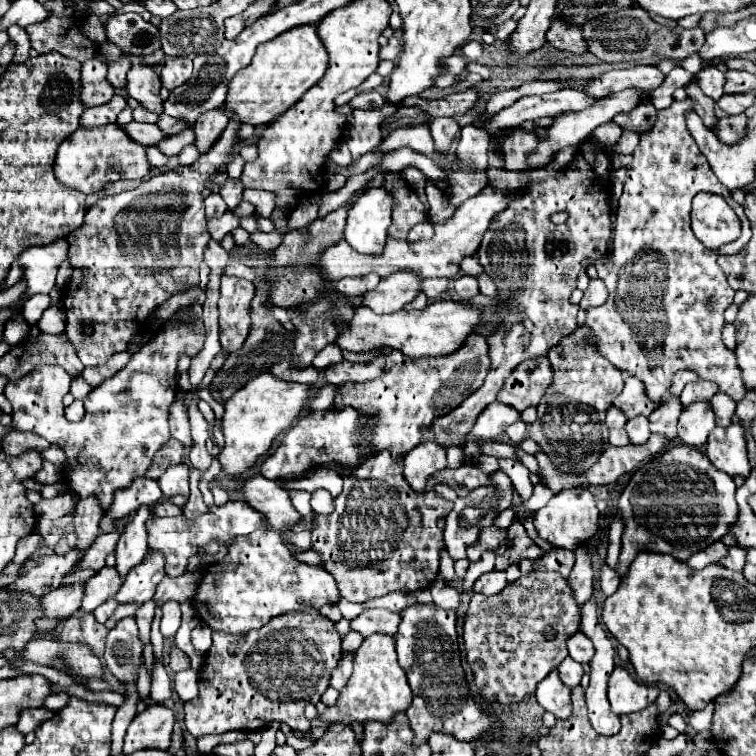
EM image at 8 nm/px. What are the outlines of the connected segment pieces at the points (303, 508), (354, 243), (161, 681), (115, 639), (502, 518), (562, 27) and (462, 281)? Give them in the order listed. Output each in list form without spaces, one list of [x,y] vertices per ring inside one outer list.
[[[289,491],[289,495],[291,495],[291,501],[293,501],[295,509],[297,509],[301,515],[311,513],[311,505],[309,505],[311,493],[305,493],[305,491]]]
[[[383,187],[359,191],[347,217],[345,241],[363,255],[381,255],[387,243],[393,207],[393,195]]]
[[[155,661],[153,665],[153,683],[151,683],[151,693],[149,693],[149,699],[153,703],[165,703],[169,697],[171,697],[171,679],[165,671],[165,667]]]
[[[125,617],[115,629],[107,633],[105,663],[107,669],[125,685],[125,703],[137,703],[137,677],[143,657],[143,643],[139,639],[137,623],[133,617]]]
[[[507,509],[507,511],[503,511],[503,513],[499,513],[499,515],[495,517],[493,525],[495,525],[495,527],[499,527],[499,529],[507,529],[515,519],[517,519],[515,511],[513,511],[513,509]]]
[[[553,19],[551,27],[547,31],[547,39],[553,49],[557,51],[567,51],[573,55],[585,55],[589,51],[583,35],[579,29],[571,27],[563,19]]]
[[[467,275],[455,279],[455,291],[457,291],[457,295],[459,295],[461,301],[469,301],[469,299],[473,299],[475,295],[479,295],[477,279],[467,277]]]

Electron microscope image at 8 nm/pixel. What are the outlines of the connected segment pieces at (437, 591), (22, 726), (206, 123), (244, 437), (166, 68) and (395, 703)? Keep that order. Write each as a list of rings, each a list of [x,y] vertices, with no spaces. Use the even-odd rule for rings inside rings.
[[[435,581],[431,585],[431,595],[433,595],[433,601],[437,607],[441,609],[457,609],[461,599],[459,599],[459,593],[455,587],[447,585],[447,583],[441,583],[441,581]]]
[[[43,707],[41,709],[25,709],[25,713],[21,713],[21,719],[17,723],[17,729],[23,735],[27,735],[27,733],[35,731],[41,723],[49,721],[53,717],[53,713],[55,711],[49,711],[49,709],[43,709]]]
[[[213,109],[213,113],[205,113],[205,117],[201,117],[201,121],[197,121],[193,131],[195,131],[195,147],[201,155],[213,147],[213,143],[225,131],[227,123],[229,123],[229,119],[225,117],[223,109]]]
[[[261,373],[251,379],[243,389],[239,389],[227,403],[223,415],[223,435],[225,443],[219,453],[219,463],[227,479],[239,479],[245,471],[249,471],[255,461],[273,445],[273,439],[295,425],[301,415],[301,409],[309,401],[311,387],[301,383],[289,383],[283,379],[275,379],[271,373]]]
[[[173,57],[173,59],[167,59],[167,63],[161,69],[163,87],[175,89],[175,87],[183,85],[185,81],[189,81],[191,69],[193,69],[193,63],[191,63],[189,57]]]
[[[373,635],[363,639],[361,647],[355,651],[355,669],[347,685],[341,689],[339,699],[327,711],[321,713],[323,721],[331,723],[391,723],[393,717],[401,711],[407,711],[411,705],[411,689],[405,677],[405,671],[397,665],[397,653],[393,649],[393,637]]]

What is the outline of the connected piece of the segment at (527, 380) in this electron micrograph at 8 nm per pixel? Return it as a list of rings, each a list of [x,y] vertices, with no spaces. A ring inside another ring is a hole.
[[[537,357],[521,363],[507,379],[497,395],[497,401],[517,409],[519,413],[527,407],[537,407],[547,387],[553,385],[553,369],[547,357]]]

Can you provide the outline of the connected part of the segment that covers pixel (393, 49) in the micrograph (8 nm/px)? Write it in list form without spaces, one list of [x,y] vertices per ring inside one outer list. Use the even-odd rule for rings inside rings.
[[[393,35],[393,37],[389,39],[389,43],[387,43],[385,47],[381,47],[381,51],[379,51],[379,59],[395,61],[395,59],[399,57],[399,53],[401,53],[401,39]]]

